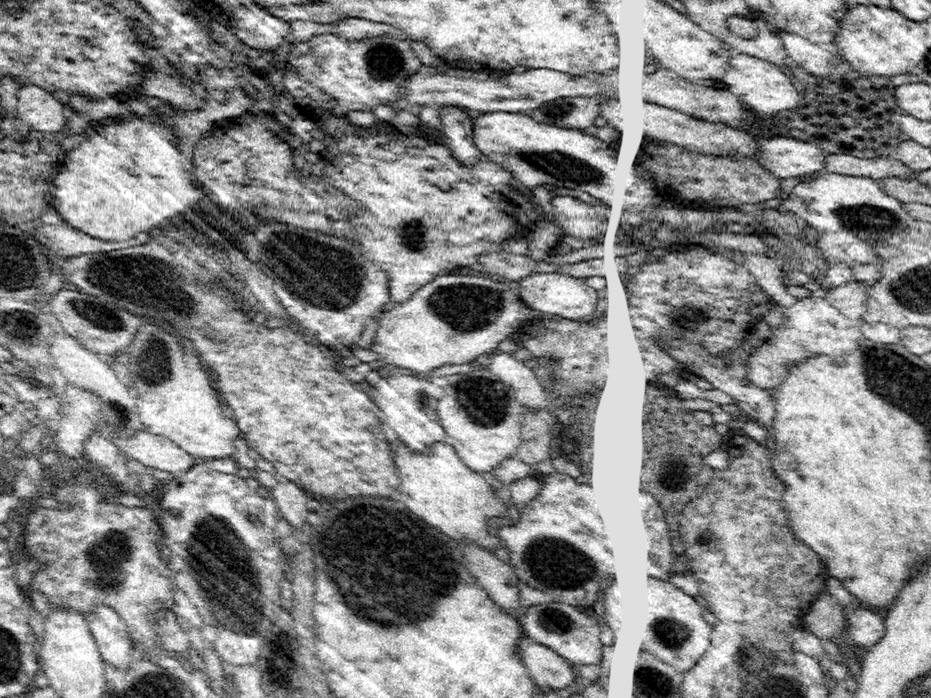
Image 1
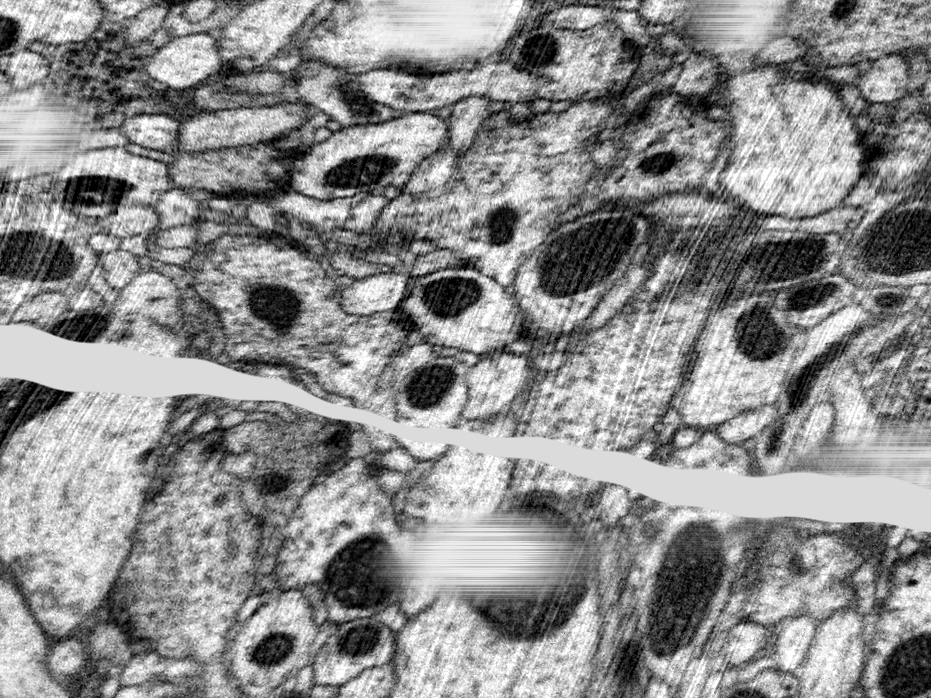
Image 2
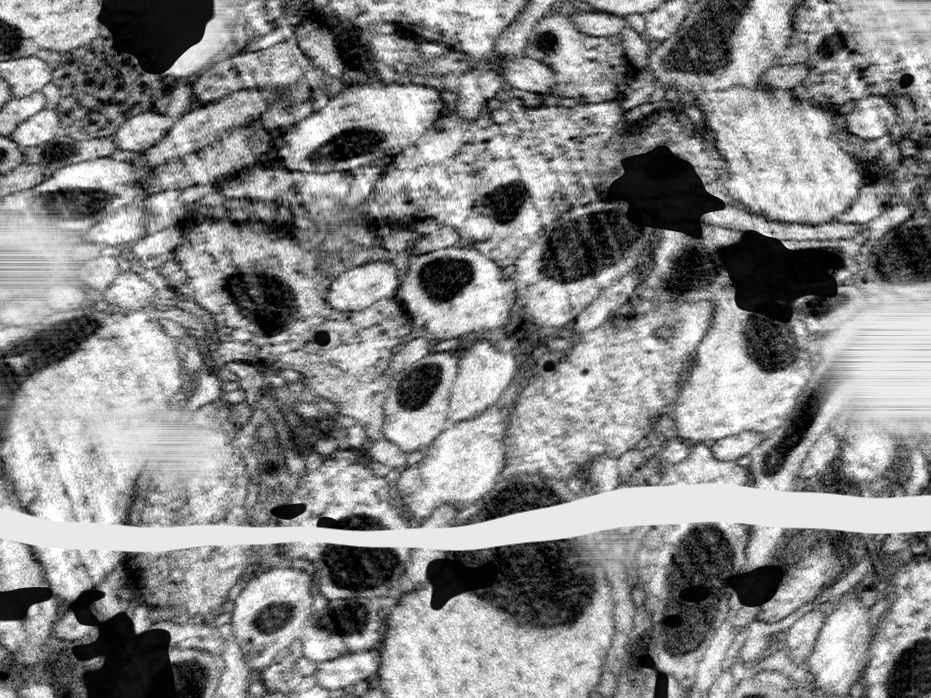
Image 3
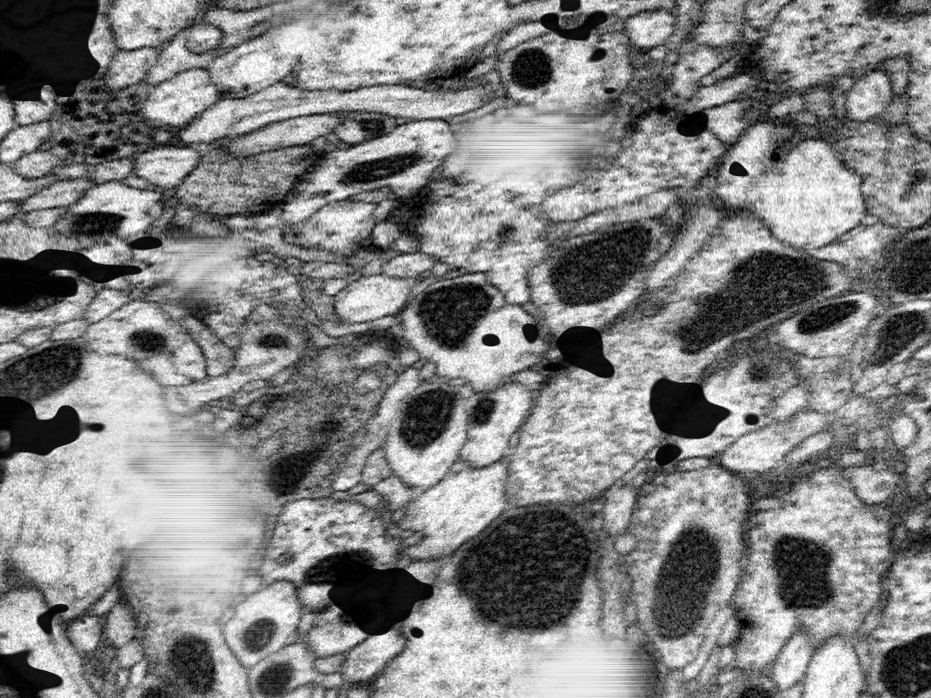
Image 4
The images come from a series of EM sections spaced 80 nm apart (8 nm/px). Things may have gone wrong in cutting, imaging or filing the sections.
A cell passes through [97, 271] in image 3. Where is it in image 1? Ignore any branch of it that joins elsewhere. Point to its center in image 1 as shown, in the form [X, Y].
[850, 299]

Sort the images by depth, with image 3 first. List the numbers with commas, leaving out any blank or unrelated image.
3, 2, 1, 4

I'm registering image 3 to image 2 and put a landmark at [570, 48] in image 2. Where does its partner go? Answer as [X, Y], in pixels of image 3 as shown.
[575, 51]

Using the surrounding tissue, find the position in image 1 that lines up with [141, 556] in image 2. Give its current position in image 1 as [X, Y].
[792, 532]

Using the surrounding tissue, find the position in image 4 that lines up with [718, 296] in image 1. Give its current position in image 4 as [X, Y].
[227, 298]

